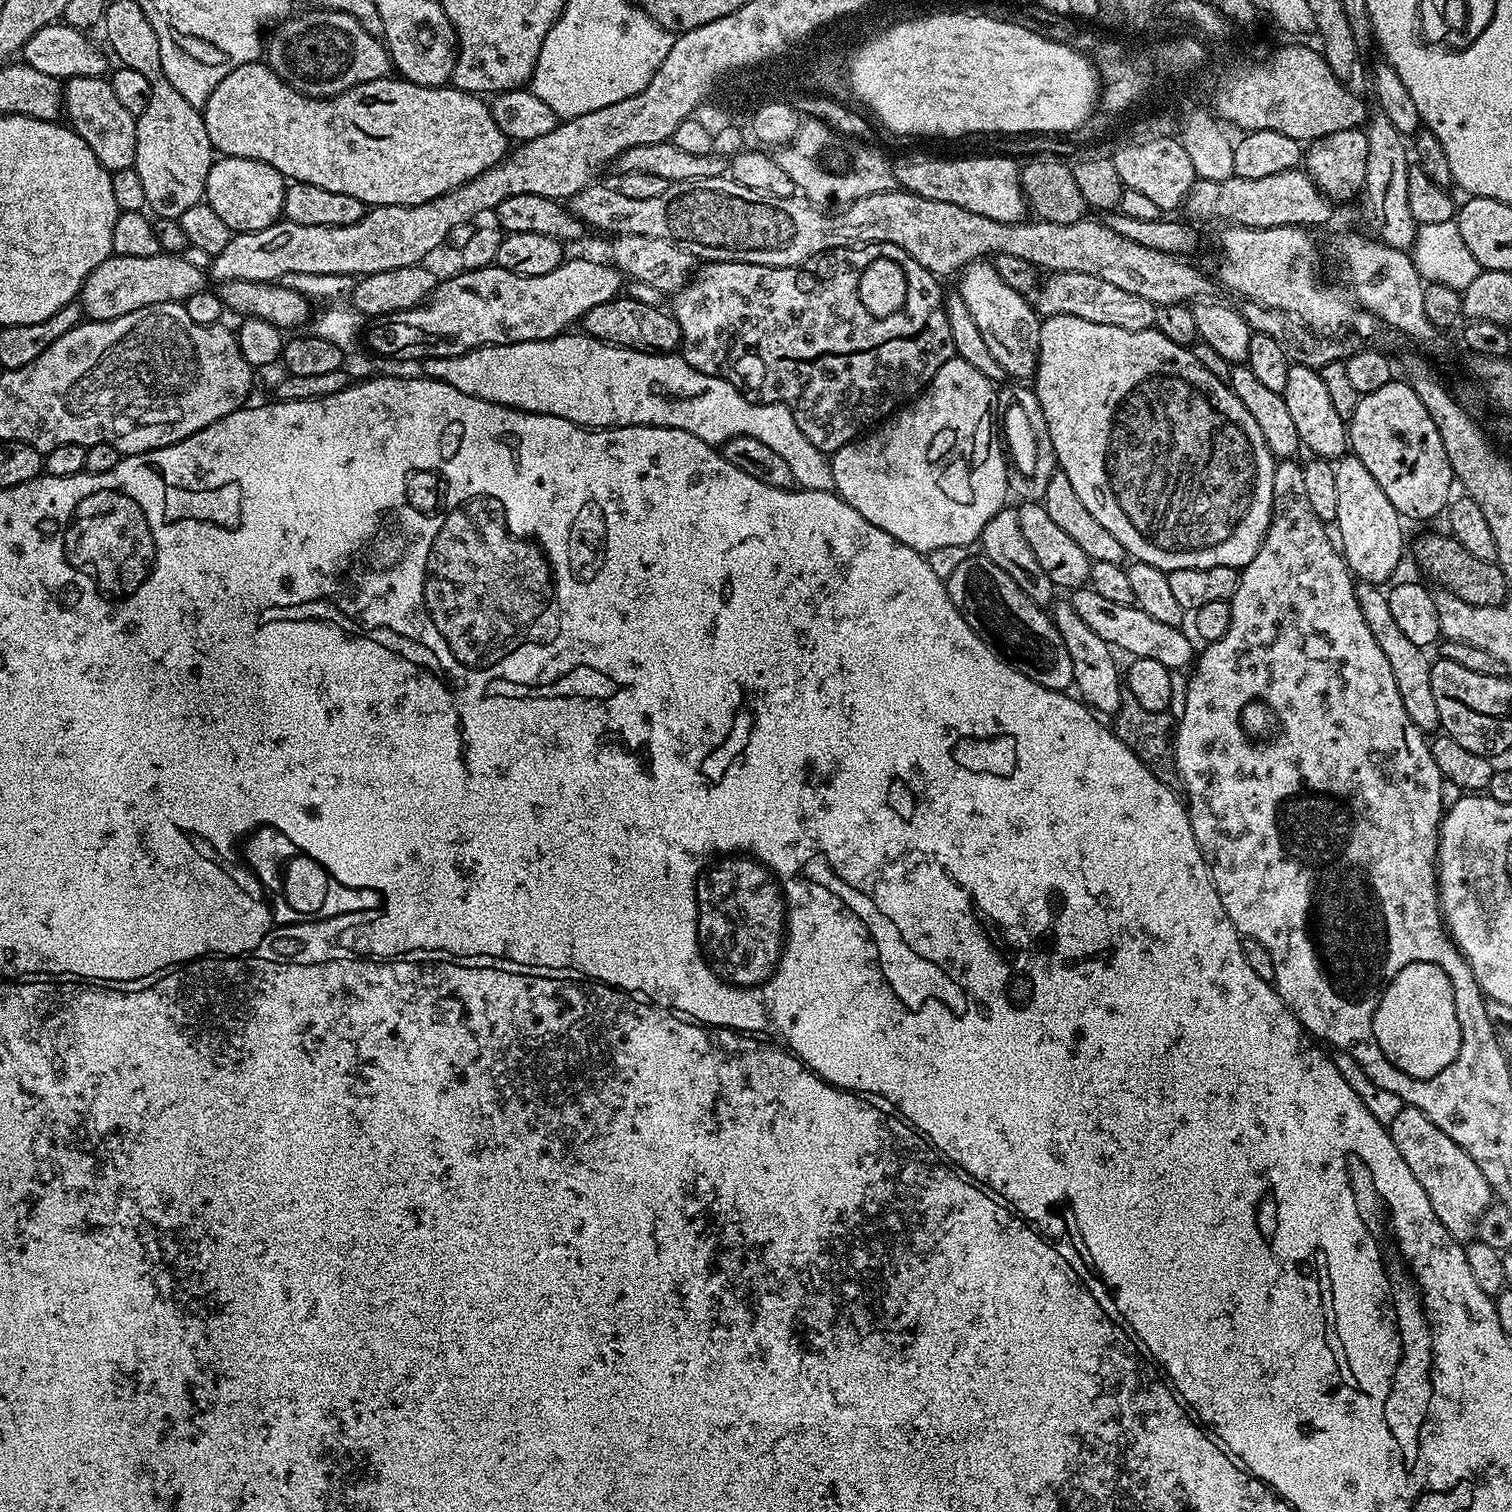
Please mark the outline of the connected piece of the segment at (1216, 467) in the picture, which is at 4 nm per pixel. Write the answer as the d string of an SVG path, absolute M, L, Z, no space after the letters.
M1045 316L1040 325L1040 349L1038 350L1034 383L1036 383L1034 393L1037 396L1039 411L1045 414L1048 437L1050 442L1054 442L1054 454L1059 471L1064 472L1066 478L1070 478L1070 483L1073 484L1078 498L1082 498L1086 510L1090 510L1090 514L1094 514L1094 518L1098 518L1098 522L1102 522L1102 526L1106 526L1106 530L1110 530L1110 534L1114 534L1114 538L1118 538L1118 542L1122 542L1125 553L1133 561L1141 560L1150 566L1162 569L1166 573L1174 570L1186 570L1187 568L1209 568L1210 566L1230 566L1242 570L1252 561L1254 554L1258 554L1272 521L1274 470L1278 460L1266 446L1266 438L1262 438L1262 430L1258 427L1258 422L1254 422L1254 414L1250 414L1250 410L1246 410L1246 406L1242 406L1242 401L1238 399L1238 394L1234 394L1231 383L1214 378L1214 374L1210 374L1210 370L1206 370L1206 366L1202 366L1202 362L1198 362L1198 358L1194 358L1191 347L1178 342L1170 342L1170 338L1166 338L1166 334L1156 331L1155 327L1146 330L1118 330L1118 326L1102 326L1098 322L1086 322L1086 318L1078 318L1077 316Z

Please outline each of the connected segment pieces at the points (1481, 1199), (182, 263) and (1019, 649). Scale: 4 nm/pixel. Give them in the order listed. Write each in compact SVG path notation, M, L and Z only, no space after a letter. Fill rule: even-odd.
M1406 1106L1398 1110L1387 1130L1394 1146L1398 1146L1398 1154L1402 1154L1406 1166L1410 1166L1410 1174L1414 1174L1422 1190L1426 1190L1426 1198L1430 1198L1438 1222L1442 1222L1456 1240L1471 1241L1482 1214L1494 1203L1492 1187L1486 1182L1482 1170L1478 1170L1478 1162L1474 1162L1454 1138L1446 1138L1446 1134L1442 1134L1442 1130L1438 1130L1438 1126L1434 1126L1434 1122L1417 1108Z
M159 252L150 258L111 255L106 258L106 262L102 262L93 272L89 272L80 288L78 303L88 320L113 320L122 314L130 314L130 310L142 310L142 306L183 302L190 298L190 294L205 291L204 276L205 273L201 269L190 266L190 262L186 262L180 254Z
M982 554L971 556L954 569L954 574L950 574L946 583L954 606L962 618L966 618L966 626L970 626L970 630L974 630L974 634L978 634L978 638L982 638L982 642L986 642L986 646L993 648L1010 666L1026 674L1026 678L1038 682L1038 686L1046 686L1055 692L1073 687L1074 666L1070 653L1066 651L1066 642L1062 642L1062 634L1058 634L1051 615L1041 605L1030 602L1030 598L1026 598L1026 594L1022 594L1022 590L1018 590L1018 585L1010 579L1010 574L1006 574L1006 570L994 566L994 562Z

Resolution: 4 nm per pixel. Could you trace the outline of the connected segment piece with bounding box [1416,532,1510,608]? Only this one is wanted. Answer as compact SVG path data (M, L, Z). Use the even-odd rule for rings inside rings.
M1432 532L1429 536L1420 536L1416 540L1416 564L1439 586L1443 591L1454 594L1458 598L1462 598L1467 604L1477 604L1478 606L1486 606L1487 608L1499 608L1505 603L1510 592L1510 586L1506 582L1506 578L1502 574L1499 564L1483 560L1482 558L1474 558L1474 554L1470 554L1466 550L1462 550L1460 543L1452 539L1451 535L1444 534L1439 536L1438 533Z

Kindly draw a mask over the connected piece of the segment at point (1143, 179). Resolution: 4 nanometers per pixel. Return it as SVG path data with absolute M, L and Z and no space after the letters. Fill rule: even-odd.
M1166 137L1154 142L1143 142L1141 145L1133 142L1126 144L1125 148L1118 149L1110 156L1114 162L1114 170L1118 170L1118 178L1125 188L1138 190L1138 194L1153 200L1154 206L1158 206L1161 213L1171 213L1168 211L1179 204L1181 207L1187 201L1188 191L1198 177L1179 139Z

